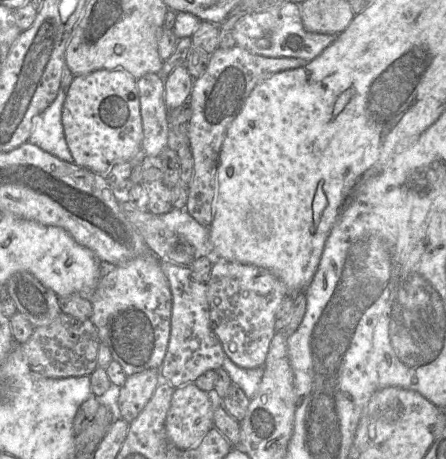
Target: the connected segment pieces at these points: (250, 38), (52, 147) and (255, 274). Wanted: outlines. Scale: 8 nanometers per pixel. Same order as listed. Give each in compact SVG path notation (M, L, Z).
M286 1L269 11L248 14L239 19L232 29L236 45L260 56L277 58L293 57L306 62L319 56L337 35L318 34L307 31L302 23L300 4Z
M65 64L58 94L53 103L37 116L28 140L31 144L70 163L73 163L74 159L65 140L62 109L74 77Z
M221 258L214 259L206 287L211 326L226 356L241 368L263 367L276 333L277 310L288 295L287 287L269 270Z

